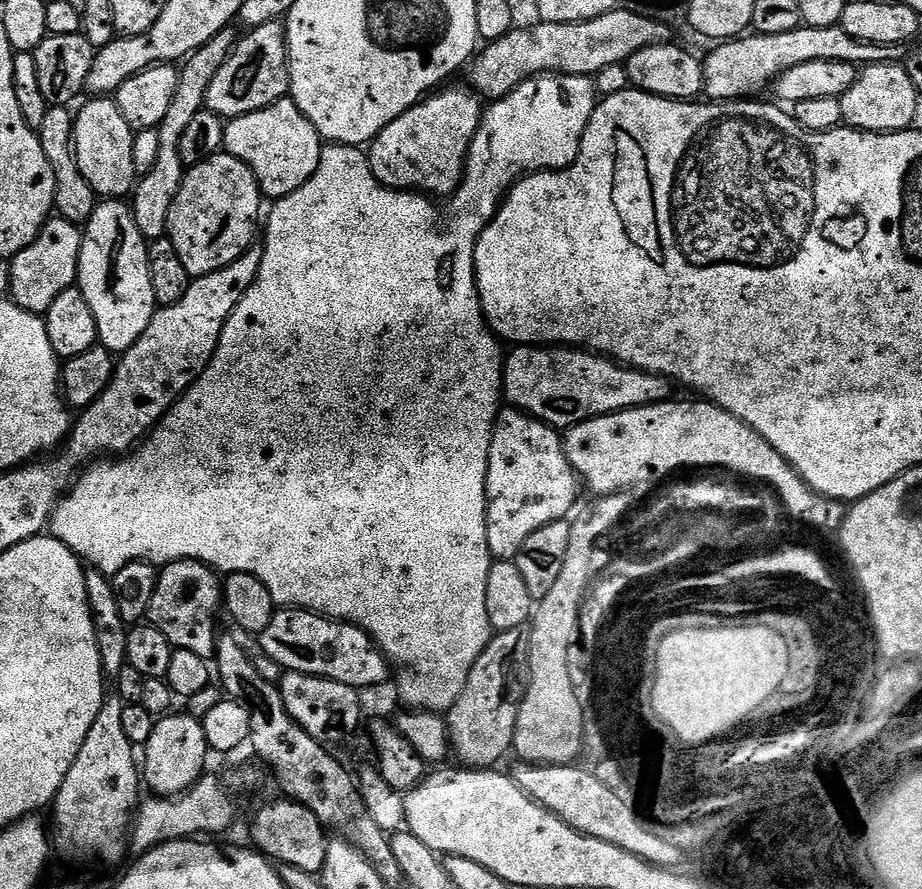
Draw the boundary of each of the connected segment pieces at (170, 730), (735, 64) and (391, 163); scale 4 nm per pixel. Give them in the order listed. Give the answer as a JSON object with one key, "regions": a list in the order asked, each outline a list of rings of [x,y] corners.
{"regions":[[[[169,714],[159,717],[154,726],[154,734],[150,734],[150,742],[142,745],[142,780],[153,788],[160,798],[175,798],[184,795],[205,775],[210,757],[210,749],[206,742],[206,730],[197,717],[187,714]]],[[[801,26],[798,30],[786,34],[745,34],[735,40],[720,42],[707,57],[703,57],[704,90],[703,95],[709,101],[747,100],[759,97],[760,92],[769,91],[776,79],[793,66],[802,66],[802,62],[815,60],[841,60],[847,64],[867,66],[896,62],[901,59],[901,49],[886,44],[863,44],[861,40],[850,38],[846,30],[834,28],[810,28]]],[[[471,87],[447,88],[394,118],[372,140],[367,149],[368,161],[380,184],[402,192],[419,192],[429,198],[452,196],[456,187],[461,187],[470,142],[474,142],[474,134],[480,129],[485,105]]]]}

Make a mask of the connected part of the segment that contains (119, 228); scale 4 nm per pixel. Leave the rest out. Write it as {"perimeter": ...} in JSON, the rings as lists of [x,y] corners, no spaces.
{"perimeter":[[[101,199],[92,212],[92,217],[83,225],[84,241],[80,251],[80,274],[78,287],[94,310],[94,322],[98,326],[98,344],[113,354],[123,354],[142,338],[146,326],[150,326],[152,315],[158,307],[154,298],[154,286],[150,282],[150,262],[148,261],[149,241],[144,239],[134,222],[131,207],[123,199]]]}

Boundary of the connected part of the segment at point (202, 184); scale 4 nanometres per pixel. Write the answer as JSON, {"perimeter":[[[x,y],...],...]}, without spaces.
{"perimeter":[[[223,150],[185,171],[182,186],[170,206],[166,236],[178,250],[189,277],[222,270],[253,247],[256,223],[262,220],[260,200],[262,193],[250,166]]]}

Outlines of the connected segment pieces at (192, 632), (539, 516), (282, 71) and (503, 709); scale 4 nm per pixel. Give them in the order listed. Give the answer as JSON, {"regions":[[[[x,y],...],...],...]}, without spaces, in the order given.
{"regions":[[[[176,560],[159,569],[146,620],[166,634],[173,649],[190,650],[211,661],[216,655],[216,615],[219,612],[222,612],[222,580],[208,565],[200,560]]],[[[505,407],[496,417],[492,431],[492,441],[488,451],[488,473],[486,474],[486,494],[488,495],[488,513],[486,514],[486,538],[488,549],[496,560],[515,561],[522,550],[526,538],[534,530],[542,530],[555,520],[563,520],[568,511],[576,504],[582,492],[582,481],[570,466],[564,453],[564,442],[561,433],[550,424],[544,424],[519,408]]],[[[275,20],[251,29],[244,34],[248,36],[241,35],[237,39],[228,61],[222,70],[218,70],[218,74],[214,74],[214,82],[210,82],[207,111],[221,118],[245,116],[289,95],[288,42],[285,32],[285,25]]],[[[524,628],[495,633],[486,650],[482,650],[478,662],[474,662],[462,694],[458,694],[454,706],[448,709],[446,723],[450,748],[461,765],[473,770],[491,769],[499,765],[496,763],[513,747],[518,714],[528,692],[528,637],[529,633]]]]}

